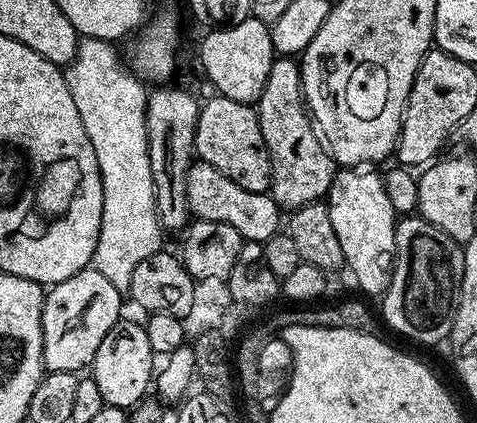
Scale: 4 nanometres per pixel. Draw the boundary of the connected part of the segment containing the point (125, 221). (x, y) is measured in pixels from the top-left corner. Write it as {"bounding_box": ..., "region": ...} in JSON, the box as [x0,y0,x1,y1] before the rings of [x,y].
{"bounding_box":[64,39,162,290],"region":[[[81,39],[77,42],[75,59],[64,70],[65,82],[75,99],[75,108],[79,110],[79,119],[83,119],[83,131],[95,147],[95,159],[99,163],[101,182],[103,183],[103,219],[97,246],[93,252],[92,268],[99,271],[117,289],[128,290],[131,274],[135,267],[147,259],[147,255],[162,252],[161,220],[157,217],[157,204],[151,175],[149,158],[149,140],[147,139],[147,103],[149,93],[146,82],[132,72],[128,64],[121,62],[117,54],[118,46],[112,41]]]}

